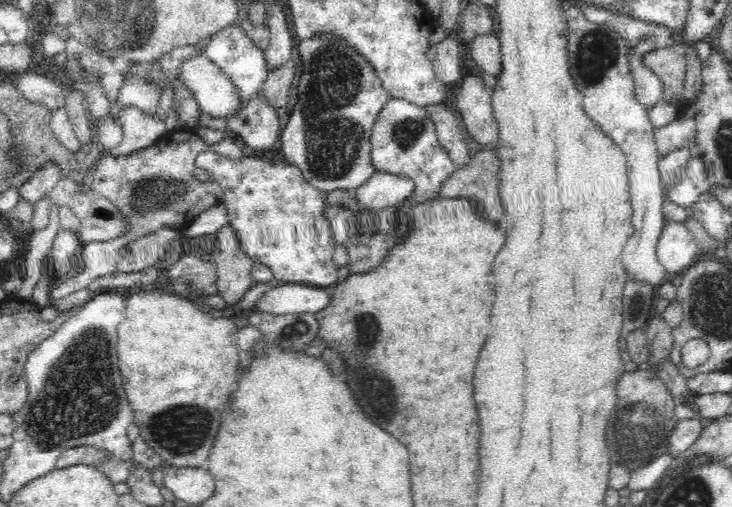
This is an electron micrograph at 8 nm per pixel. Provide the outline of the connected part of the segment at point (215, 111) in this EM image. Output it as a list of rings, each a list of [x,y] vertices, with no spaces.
[[[204,52],[182,63],[176,71],[181,82],[193,92],[202,113],[226,120],[245,104],[237,96],[233,81]]]

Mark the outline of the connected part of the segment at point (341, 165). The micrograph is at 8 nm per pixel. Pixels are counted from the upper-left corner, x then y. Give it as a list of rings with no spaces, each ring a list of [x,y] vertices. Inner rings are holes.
[[[316,35],[312,39],[300,41],[298,54],[302,65],[297,87],[298,101],[280,134],[280,154],[292,165],[302,169],[302,177],[322,192],[358,188],[377,172],[371,158],[371,132],[390,96],[374,67],[354,51],[354,47],[346,46],[338,39],[330,39],[330,35]]]

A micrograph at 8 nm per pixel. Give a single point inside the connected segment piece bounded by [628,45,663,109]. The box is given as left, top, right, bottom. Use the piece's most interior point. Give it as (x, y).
(648, 87)

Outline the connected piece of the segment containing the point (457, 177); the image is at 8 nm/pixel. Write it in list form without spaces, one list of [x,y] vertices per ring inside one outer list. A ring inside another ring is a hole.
[[[480,148],[474,152],[471,162],[464,168],[457,169],[450,178],[444,180],[440,188],[443,198],[466,198],[477,203],[480,217],[496,224],[502,222],[504,212],[499,198],[499,173],[501,161],[497,158],[498,152],[492,148]]]

